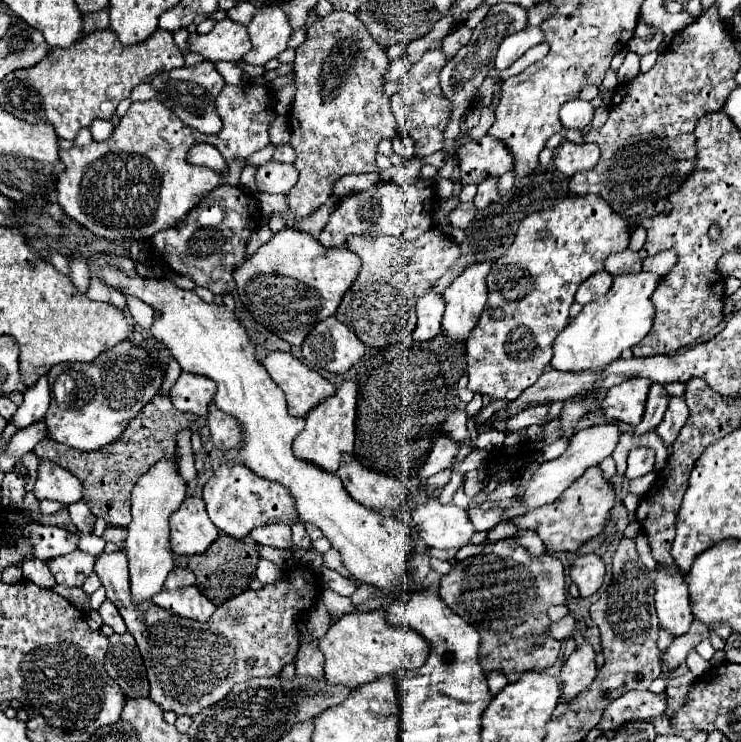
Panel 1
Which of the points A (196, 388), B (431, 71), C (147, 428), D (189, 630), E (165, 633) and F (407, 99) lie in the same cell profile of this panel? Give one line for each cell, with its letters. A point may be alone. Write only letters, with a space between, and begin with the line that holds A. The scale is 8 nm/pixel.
A
B F
C
D E

